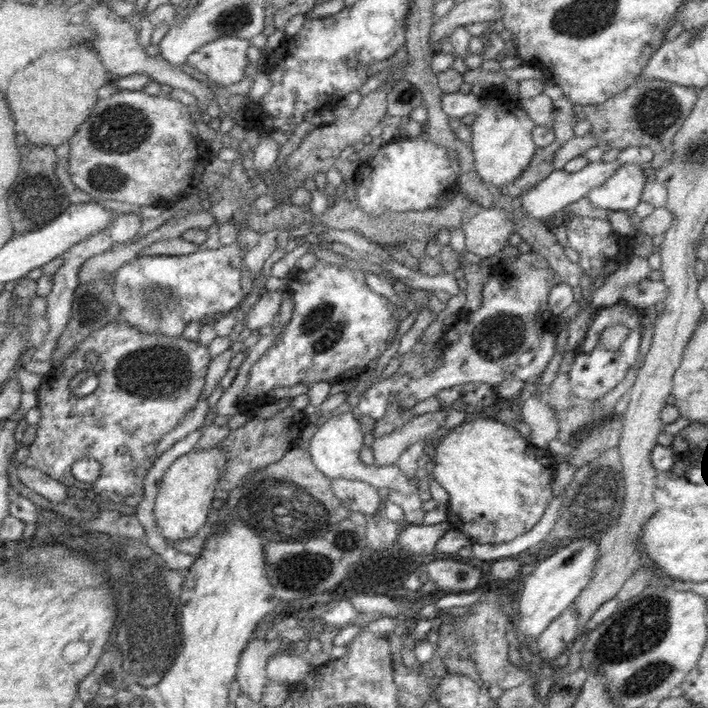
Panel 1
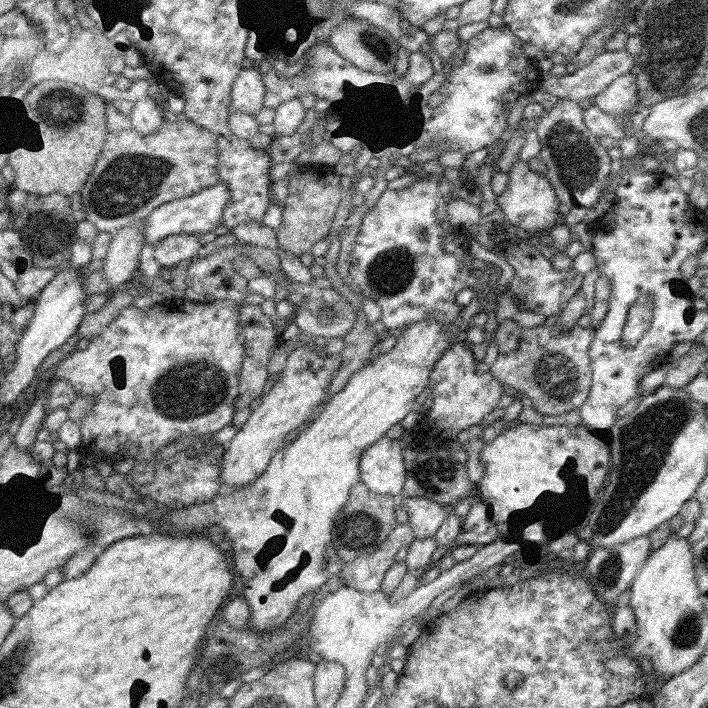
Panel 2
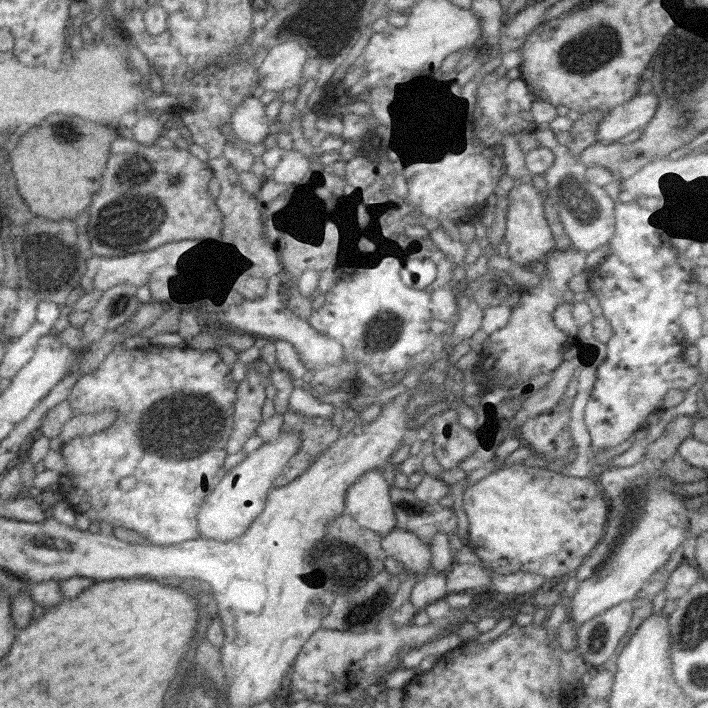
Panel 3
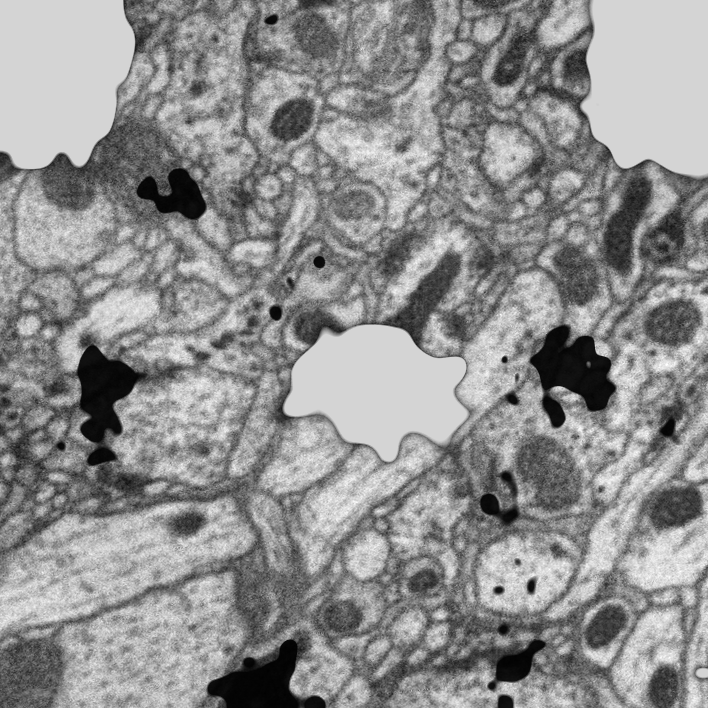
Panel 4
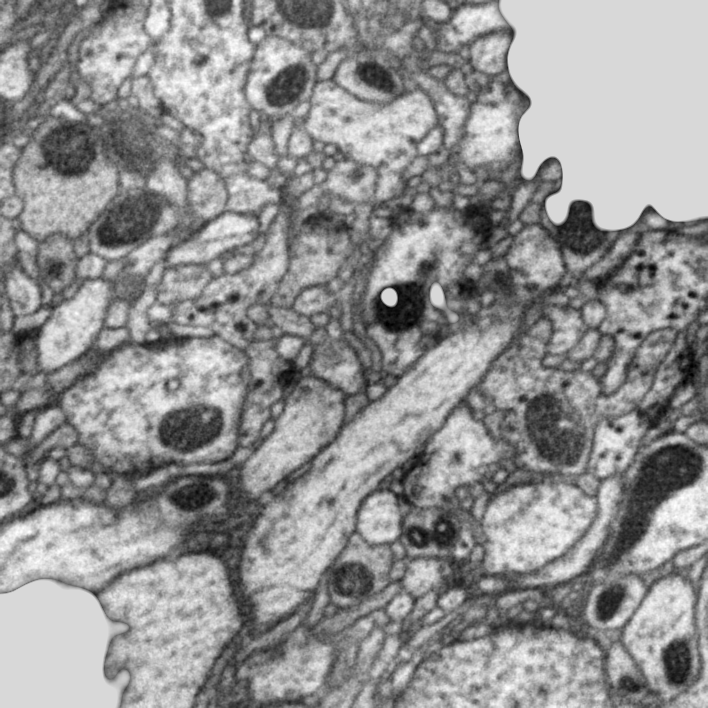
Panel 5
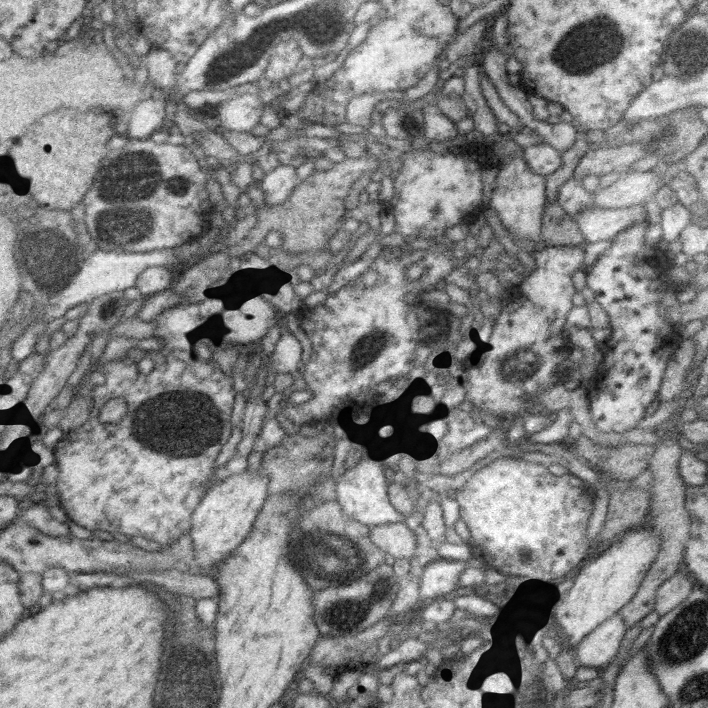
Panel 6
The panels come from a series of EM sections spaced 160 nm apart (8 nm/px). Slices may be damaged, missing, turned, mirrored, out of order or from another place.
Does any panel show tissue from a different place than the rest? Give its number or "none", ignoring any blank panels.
none

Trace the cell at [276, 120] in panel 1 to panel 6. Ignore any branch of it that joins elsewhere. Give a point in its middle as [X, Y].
[403, 46]

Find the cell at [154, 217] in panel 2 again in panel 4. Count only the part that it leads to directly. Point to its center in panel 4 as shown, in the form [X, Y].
[258, 253]

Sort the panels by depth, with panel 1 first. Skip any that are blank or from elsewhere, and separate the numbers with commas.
1, 6, 3, 2, 5, 4

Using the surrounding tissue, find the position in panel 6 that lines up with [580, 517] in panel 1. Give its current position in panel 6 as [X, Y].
[608, 542]

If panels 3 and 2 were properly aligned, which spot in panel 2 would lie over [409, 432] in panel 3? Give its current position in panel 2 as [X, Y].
[412, 387]

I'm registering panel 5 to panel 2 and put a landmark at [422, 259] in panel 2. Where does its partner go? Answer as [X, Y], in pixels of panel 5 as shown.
[423, 305]

